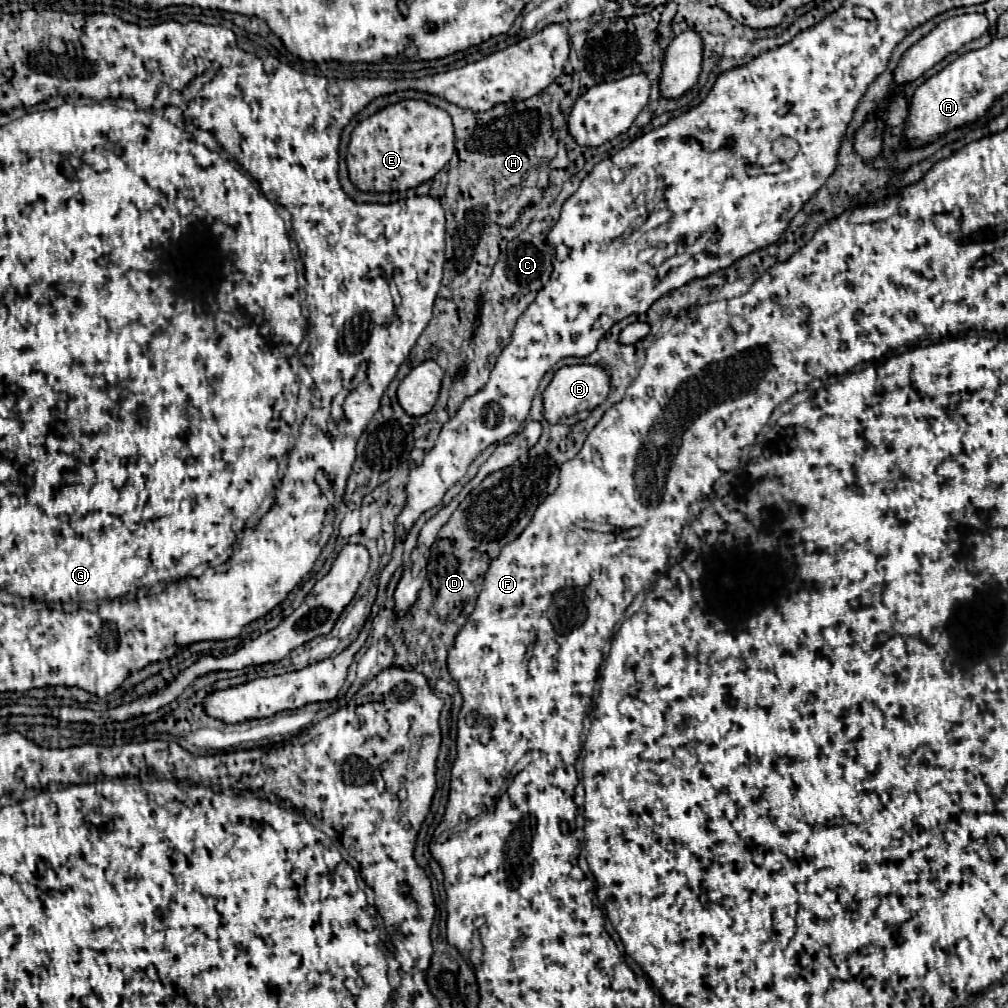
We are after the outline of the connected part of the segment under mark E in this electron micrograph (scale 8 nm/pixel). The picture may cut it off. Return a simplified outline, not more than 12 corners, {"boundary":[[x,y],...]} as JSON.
{"boundary":[[401,101],[347,149],[365,193],[407,191],[453,155],[451,117]]}

